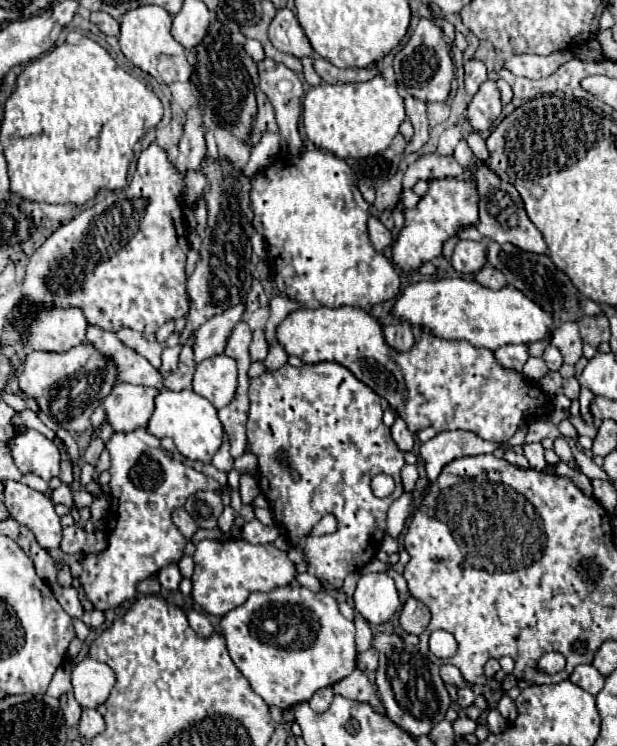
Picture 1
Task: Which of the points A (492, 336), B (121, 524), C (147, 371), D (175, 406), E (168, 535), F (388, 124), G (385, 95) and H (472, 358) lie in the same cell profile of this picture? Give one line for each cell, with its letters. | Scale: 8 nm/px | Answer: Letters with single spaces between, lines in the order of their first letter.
A
B E
C
D
F G
H

